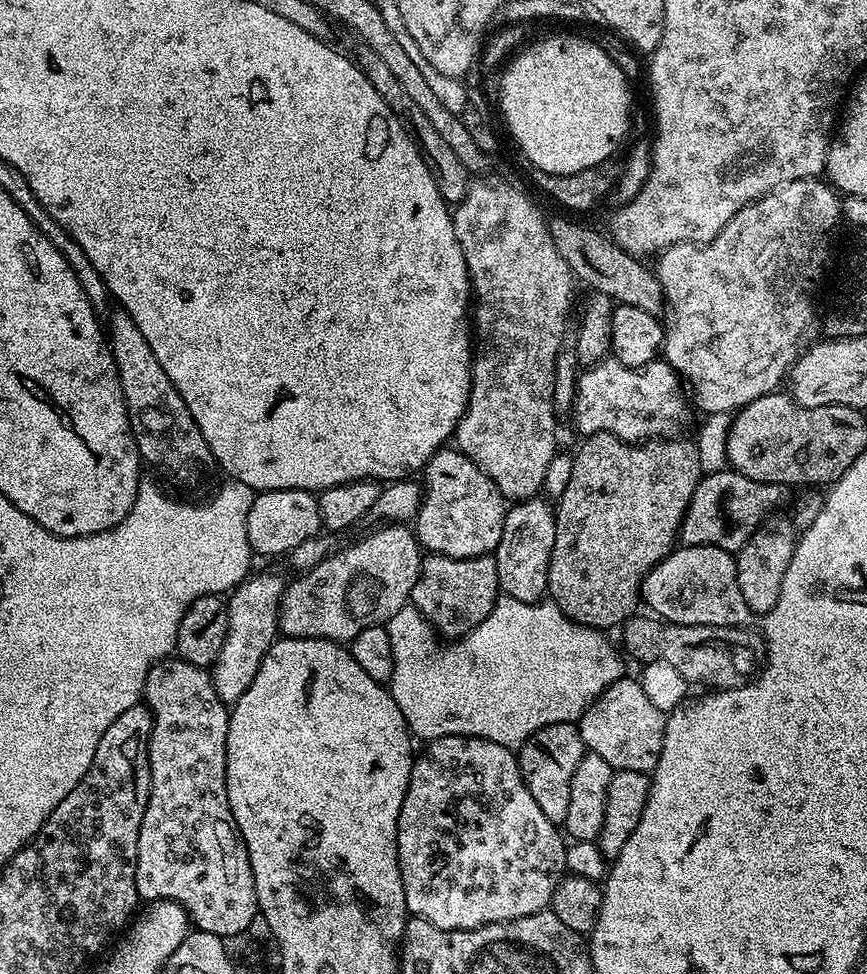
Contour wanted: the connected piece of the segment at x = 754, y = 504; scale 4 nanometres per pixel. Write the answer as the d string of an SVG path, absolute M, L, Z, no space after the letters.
M723 470L707 473L694 490L694 498L690 498L690 506L680 527L679 543L684 546L718 546L735 554L760 528L766 514L779 509L776 507L783 502L784 492L785 489L779 484L758 482L754 478L746 478L740 472Z

